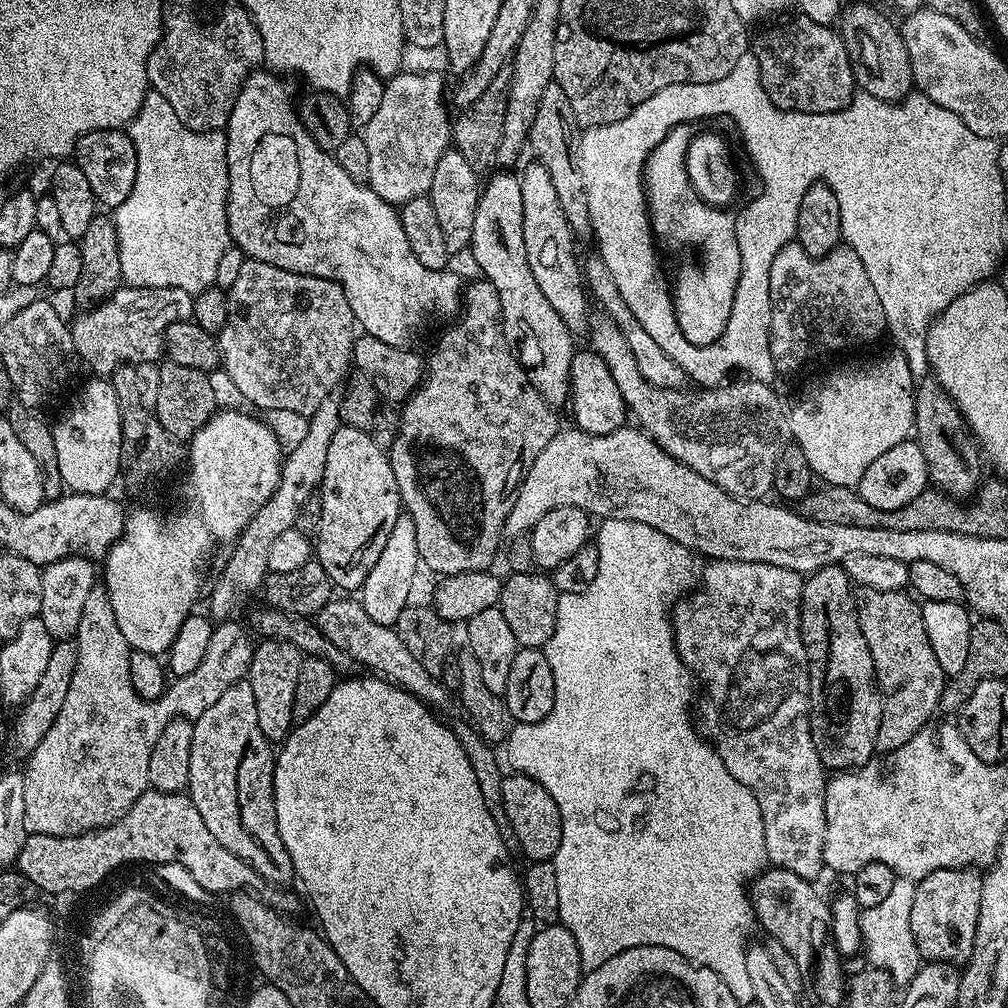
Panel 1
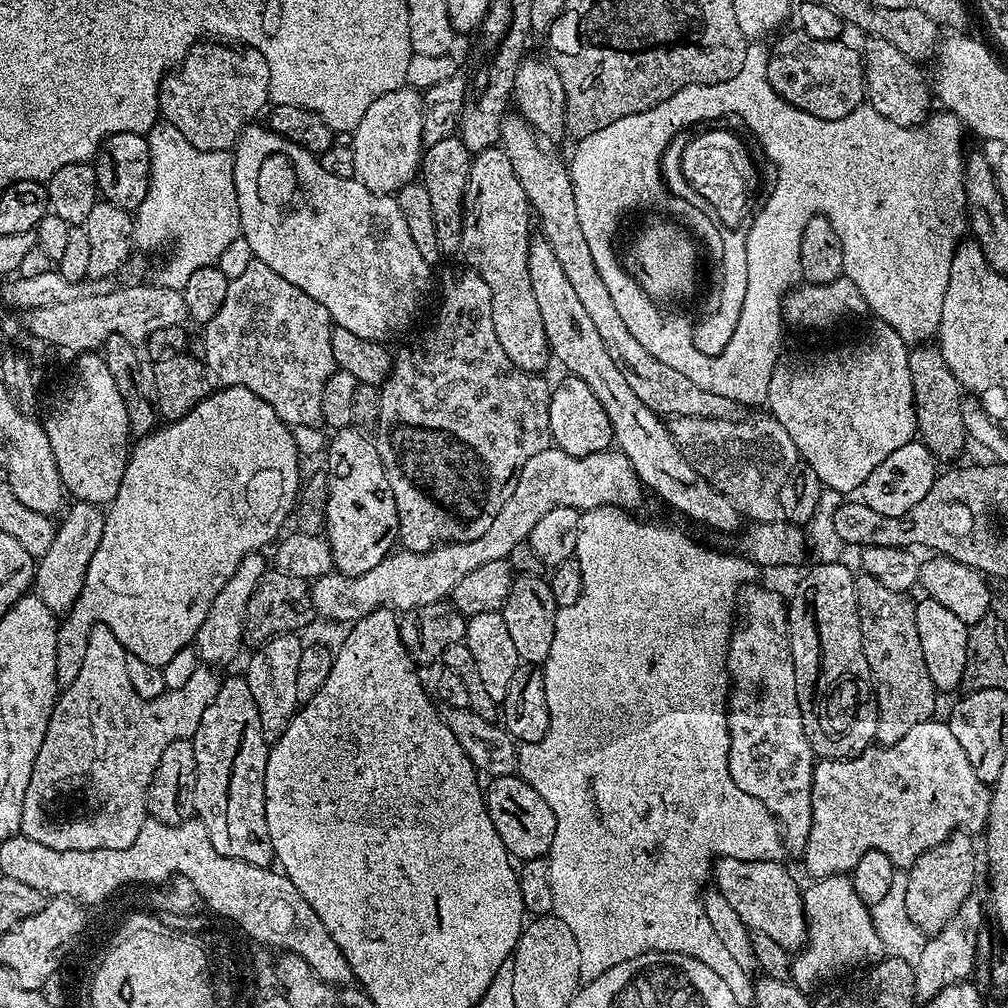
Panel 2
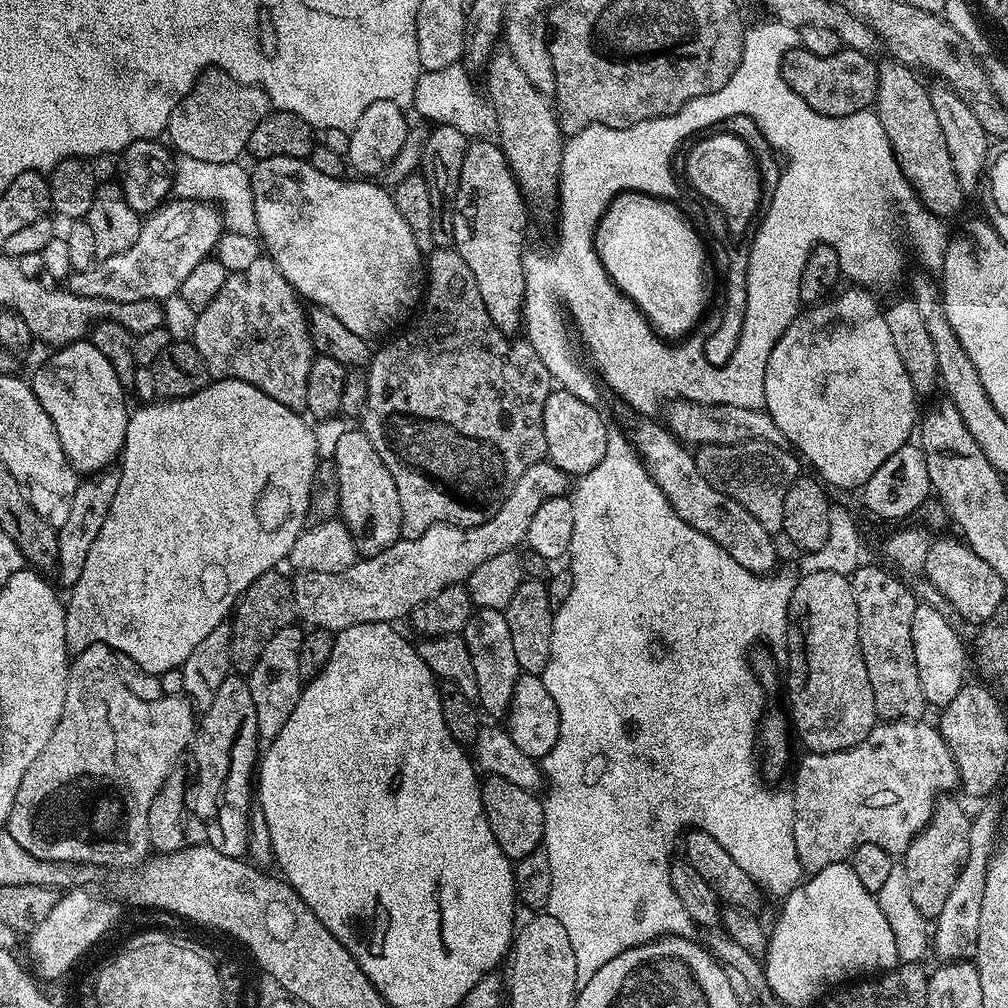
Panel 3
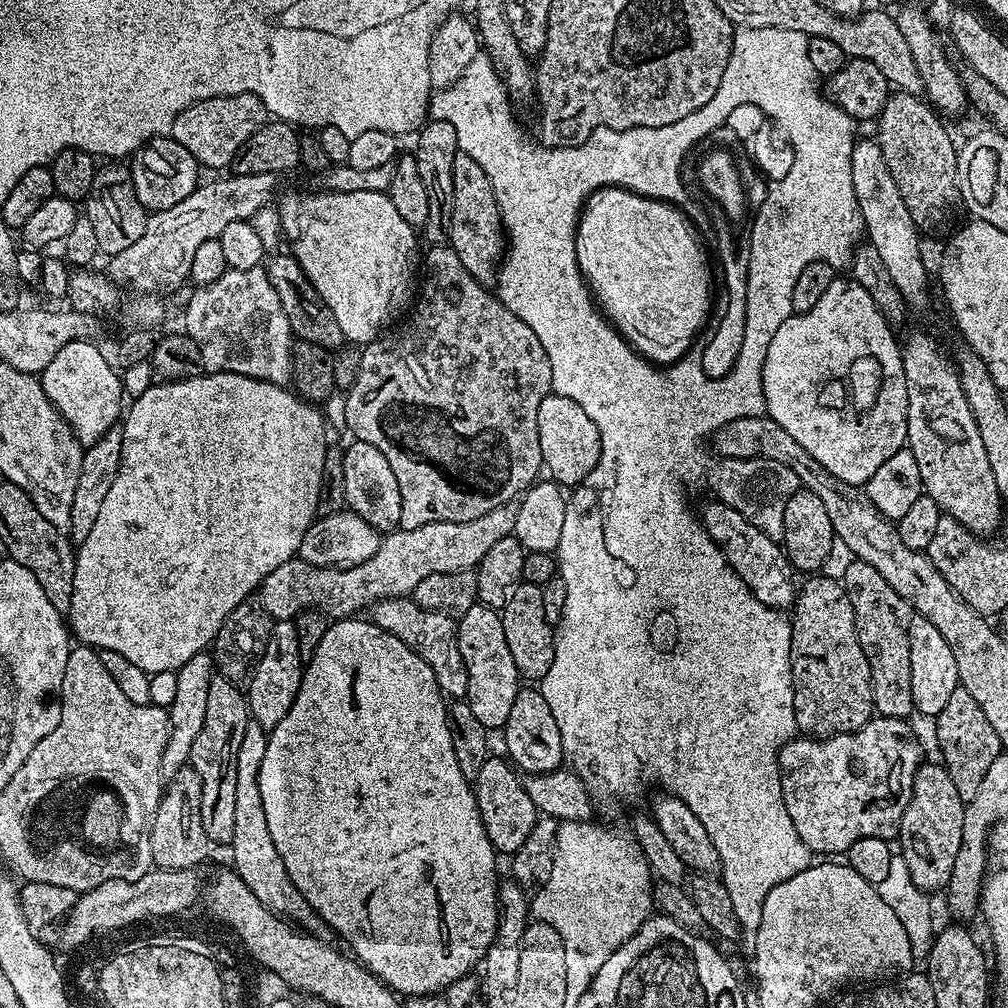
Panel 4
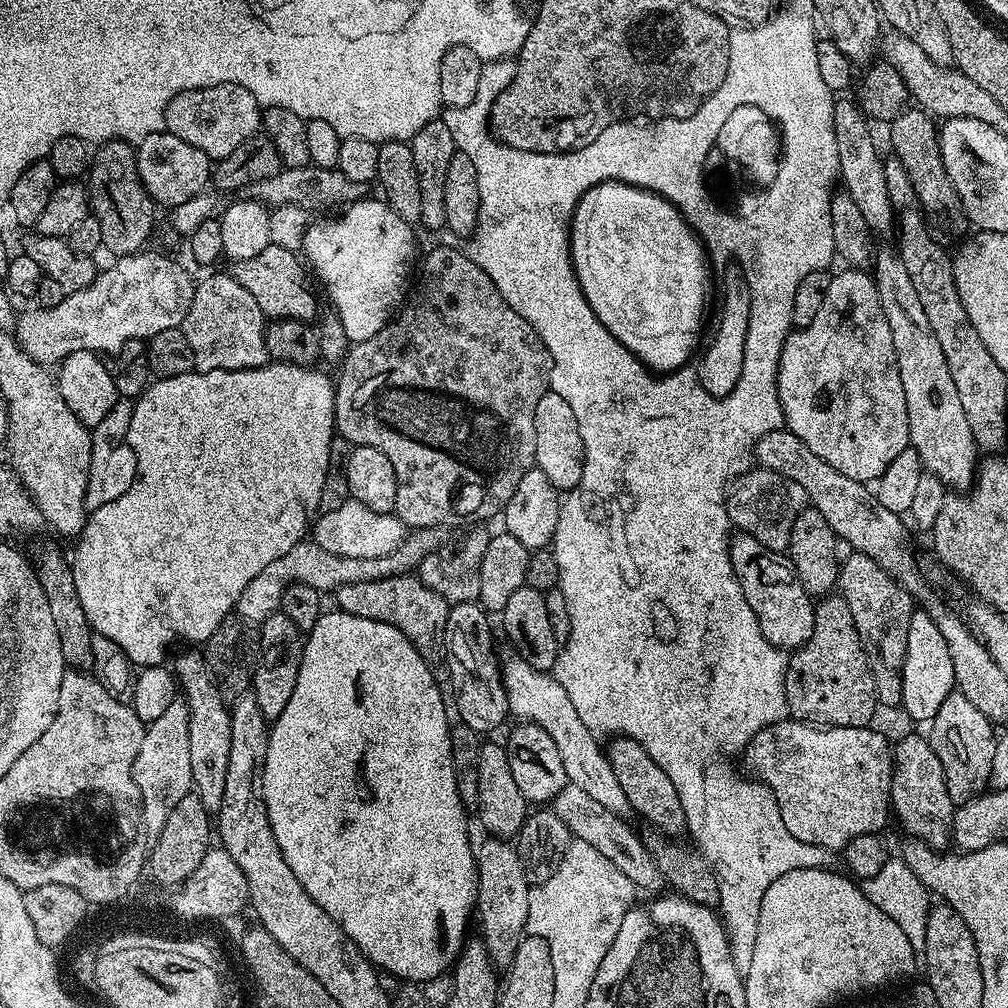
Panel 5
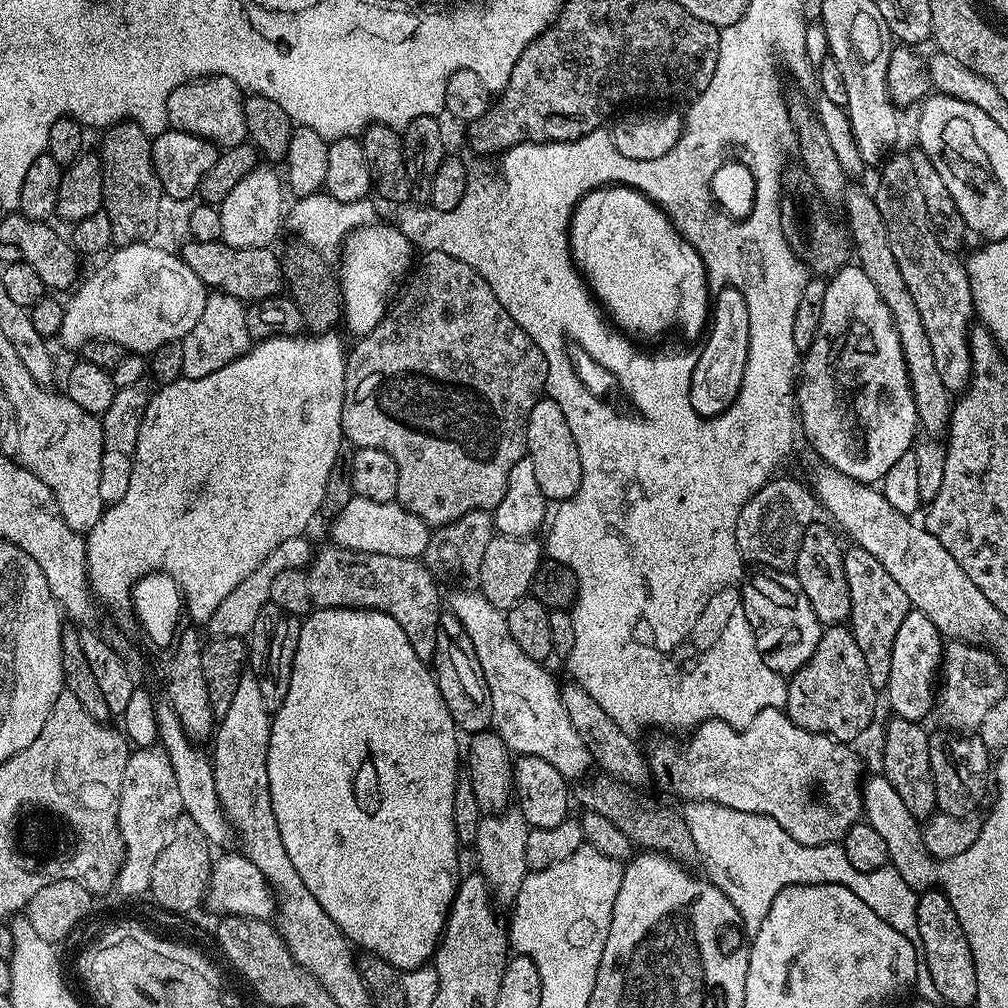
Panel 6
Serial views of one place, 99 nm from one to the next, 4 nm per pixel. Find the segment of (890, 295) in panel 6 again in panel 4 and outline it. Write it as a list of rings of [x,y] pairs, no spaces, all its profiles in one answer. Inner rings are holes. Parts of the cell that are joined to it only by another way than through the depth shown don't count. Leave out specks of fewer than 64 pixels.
[[[916,332],[902,344],[906,374],[906,446],[918,462],[923,495],[938,502],[943,515],[954,518],[966,530],[981,538],[991,537],[1000,528],[1005,505],[994,482],[986,447],[978,432],[970,403],[960,385],[957,365],[940,353],[924,332]]]

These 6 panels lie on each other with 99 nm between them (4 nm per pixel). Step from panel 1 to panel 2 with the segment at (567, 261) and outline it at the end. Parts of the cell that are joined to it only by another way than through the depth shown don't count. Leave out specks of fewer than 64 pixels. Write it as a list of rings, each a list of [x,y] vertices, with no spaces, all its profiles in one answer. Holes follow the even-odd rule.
[[[536,238],[529,243],[528,269],[530,270],[530,286],[534,286],[534,299],[538,301],[538,311],[542,314],[542,326],[546,330],[549,353],[554,360],[556,356],[557,362],[564,367],[565,373],[582,378],[582,382],[586,382],[586,386],[590,386],[590,390],[594,390],[598,402],[602,402],[602,406],[606,410],[606,418],[610,418],[615,447],[628,459],[630,466],[634,466],[640,483],[651,495],[653,492],[658,499],[665,500],[674,511],[689,516],[696,523],[705,524],[706,527],[713,528],[716,532],[734,531],[742,523],[741,514],[734,506],[734,502],[730,502],[730,498],[726,498],[718,490],[714,490],[714,486],[710,486],[710,482],[706,482],[706,478],[702,478],[702,474],[698,474],[698,470],[694,470],[694,466],[690,466],[690,462],[686,462],[686,458],[682,458],[682,450],[678,450],[678,446],[674,442],[671,427],[658,413],[650,410],[650,406],[646,406],[646,402],[642,402],[642,398],[638,398],[638,394],[634,394],[634,390],[630,390],[630,382],[626,382],[622,370],[618,370],[618,366],[614,366],[614,358],[610,358],[610,354],[606,354],[606,346],[602,346],[602,337],[598,335],[594,321],[586,315],[582,301],[571,288],[566,274],[562,274],[562,266],[558,263],[554,250],[550,248],[550,242]]]

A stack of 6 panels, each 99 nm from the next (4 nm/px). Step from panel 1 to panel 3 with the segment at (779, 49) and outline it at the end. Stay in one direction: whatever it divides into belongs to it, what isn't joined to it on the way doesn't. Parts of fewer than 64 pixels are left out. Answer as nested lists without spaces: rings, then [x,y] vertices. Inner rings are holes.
[[[797,46],[790,48],[785,54],[784,61],[780,63],[780,73],[786,86],[790,86],[790,90],[794,90],[794,94],[798,94],[798,98],[802,98],[806,106],[810,106],[810,110],[823,116],[849,116],[871,109],[875,105],[878,64],[872,59],[869,53],[853,48],[841,47],[839,52],[819,56]]]

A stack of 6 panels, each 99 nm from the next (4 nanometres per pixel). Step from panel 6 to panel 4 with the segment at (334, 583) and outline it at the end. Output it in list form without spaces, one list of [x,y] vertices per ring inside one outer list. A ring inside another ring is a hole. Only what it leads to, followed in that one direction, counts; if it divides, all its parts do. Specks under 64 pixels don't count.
[[[395,596],[394,598],[376,601],[370,609],[370,615],[372,615],[370,616],[371,623],[375,624],[379,631],[388,632],[394,640],[406,642],[406,646],[417,652],[422,658],[422,662],[426,662],[426,666],[430,666],[430,670],[434,670],[434,678],[445,697],[452,700],[464,700],[467,697],[468,675],[466,674],[466,662],[462,662],[462,654],[458,650],[457,621],[453,617],[446,614],[434,614],[430,610],[418,606],[415,600],[407,596]]]

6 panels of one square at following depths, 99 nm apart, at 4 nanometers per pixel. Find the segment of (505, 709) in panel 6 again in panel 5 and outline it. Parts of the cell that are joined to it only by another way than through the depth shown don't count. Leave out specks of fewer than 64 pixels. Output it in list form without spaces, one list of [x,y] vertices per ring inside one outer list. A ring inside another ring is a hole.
[[[515,654],[509,657],[509,660],[505,659],[502,664],[509,713],[513,717],[517,716],[517,721],[537,724],[542,726],[542,730],[546,730],[546,734],[550,734],[554,746],[558,746],[558,754],[562,757],[562,770],[566,770],[568,783],[590,794],[611,813],[627,817],[632,812],[632,807],[610,766],[605,749],[596,741],[599,740],[597,733],[590,731],[586,722],[582,722],[578,710],[574,710],[574,702],[570,702],[566,690],[562,690],[555,675],[534,670],[530,662]]]

